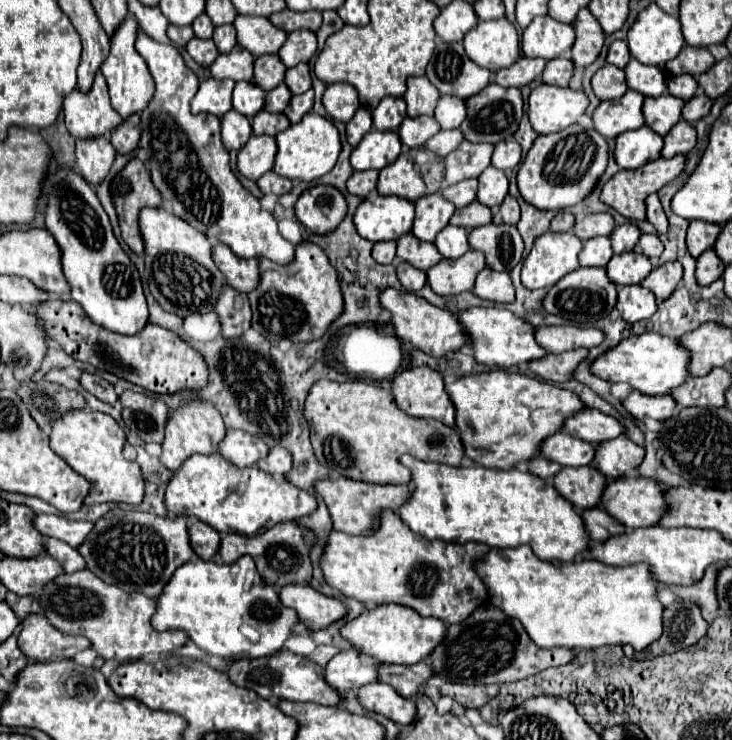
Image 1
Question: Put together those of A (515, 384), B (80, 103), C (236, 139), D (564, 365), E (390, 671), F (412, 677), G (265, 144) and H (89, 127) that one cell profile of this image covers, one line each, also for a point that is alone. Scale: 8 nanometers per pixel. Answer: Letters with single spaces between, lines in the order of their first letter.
A
B H
C
D
E F
G

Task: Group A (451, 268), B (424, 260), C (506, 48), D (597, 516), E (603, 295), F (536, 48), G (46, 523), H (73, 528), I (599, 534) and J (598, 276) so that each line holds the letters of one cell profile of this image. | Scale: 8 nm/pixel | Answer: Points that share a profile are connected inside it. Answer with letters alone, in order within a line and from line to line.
A
B
C
D I
E J
F
G H

